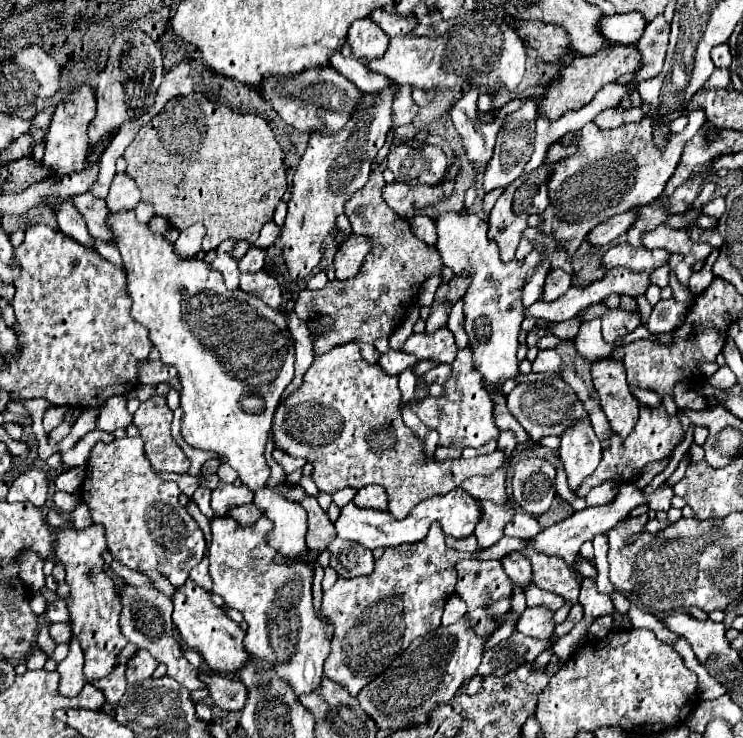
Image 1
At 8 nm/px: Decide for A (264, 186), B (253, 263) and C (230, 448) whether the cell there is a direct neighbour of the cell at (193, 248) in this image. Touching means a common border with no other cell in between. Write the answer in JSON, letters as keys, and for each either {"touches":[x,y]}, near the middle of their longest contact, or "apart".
{"A":{"touches":[194,224]},"B":"apart","C":{"touches":[179,255]}}

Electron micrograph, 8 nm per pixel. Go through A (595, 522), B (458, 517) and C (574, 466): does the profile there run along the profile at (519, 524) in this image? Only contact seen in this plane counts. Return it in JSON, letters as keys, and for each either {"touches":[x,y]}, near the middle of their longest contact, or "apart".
{"A":{"touches":[535,535]},"B":"apart","C":"apart"}

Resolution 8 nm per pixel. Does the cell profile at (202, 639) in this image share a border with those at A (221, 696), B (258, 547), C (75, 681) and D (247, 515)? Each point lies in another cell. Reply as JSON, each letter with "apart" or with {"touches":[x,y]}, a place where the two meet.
{"A":{"touches":[219,672]},"B":{"touches":[244,645]},"C":"apart","D":"apart"}

